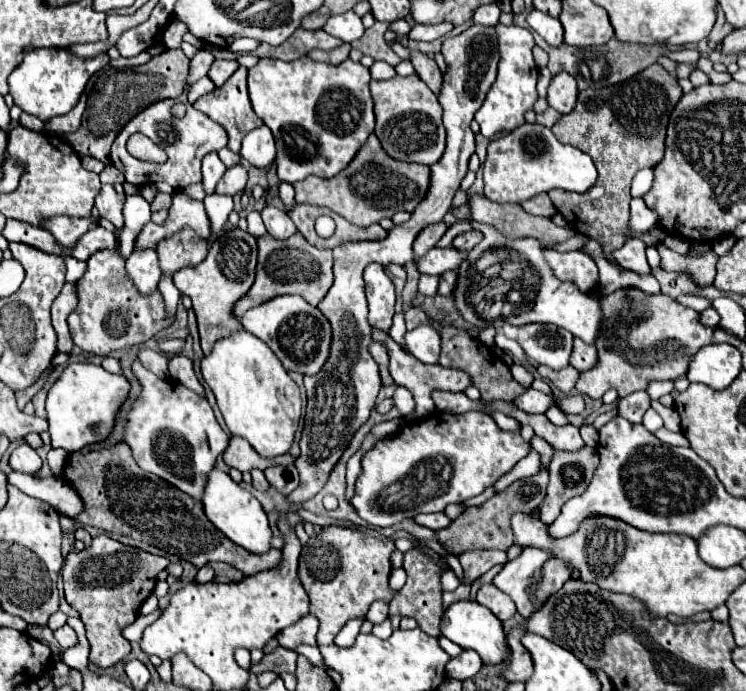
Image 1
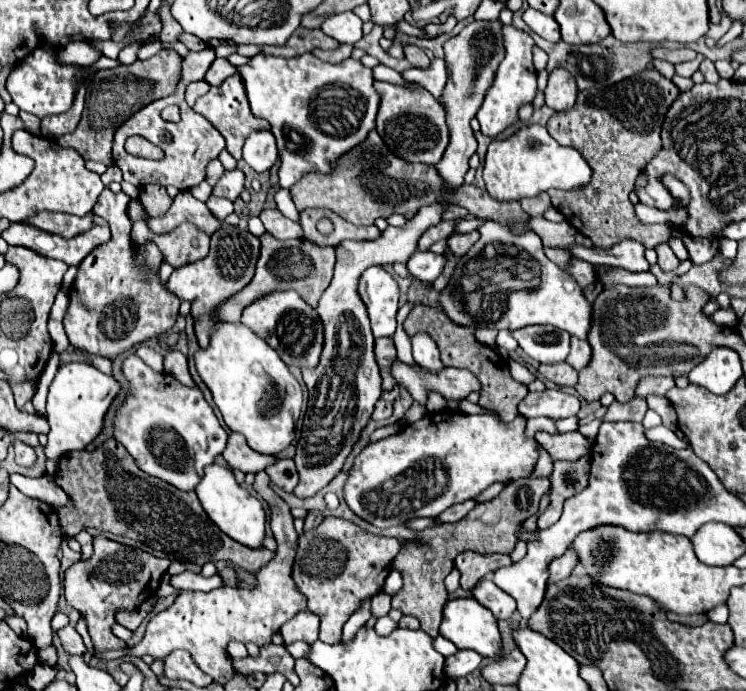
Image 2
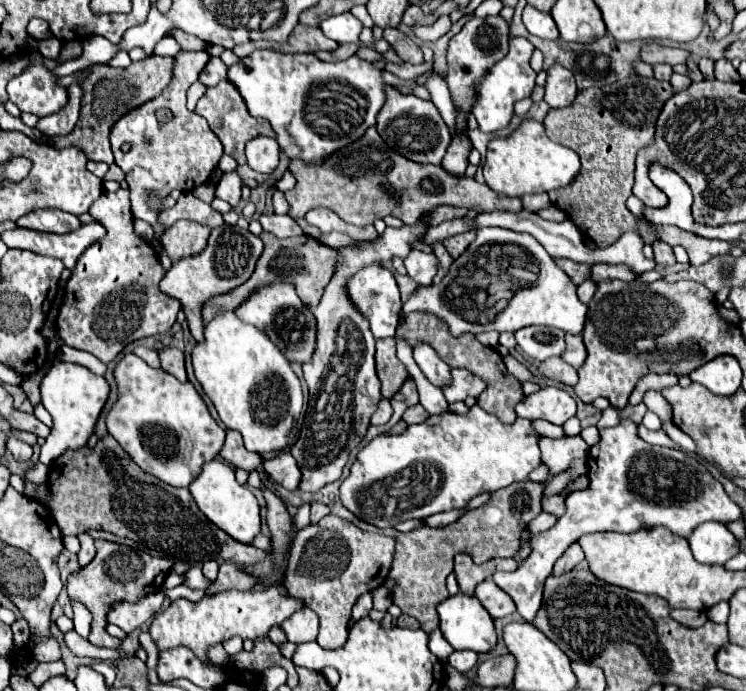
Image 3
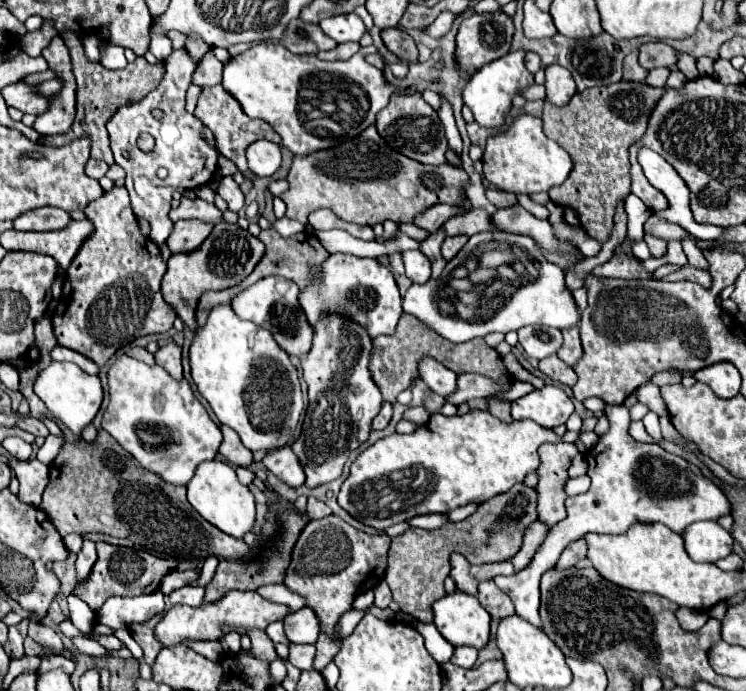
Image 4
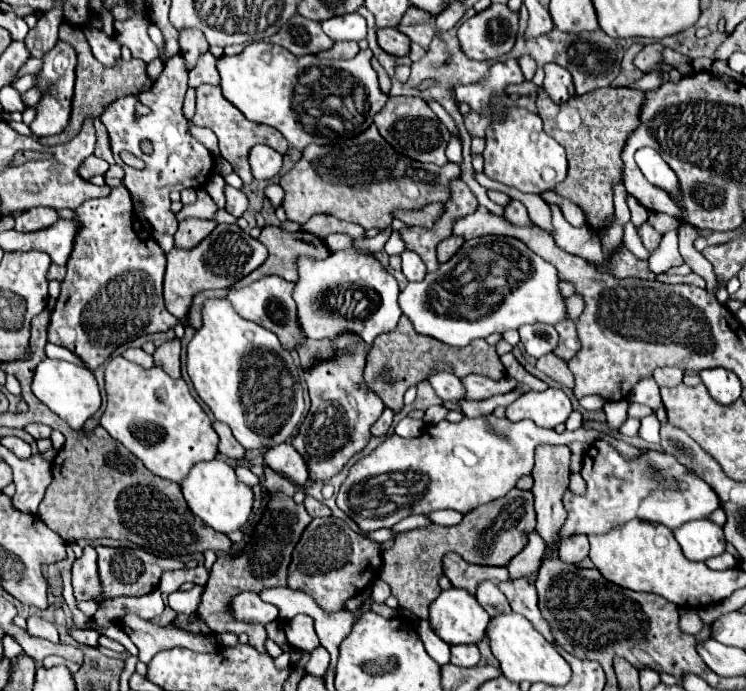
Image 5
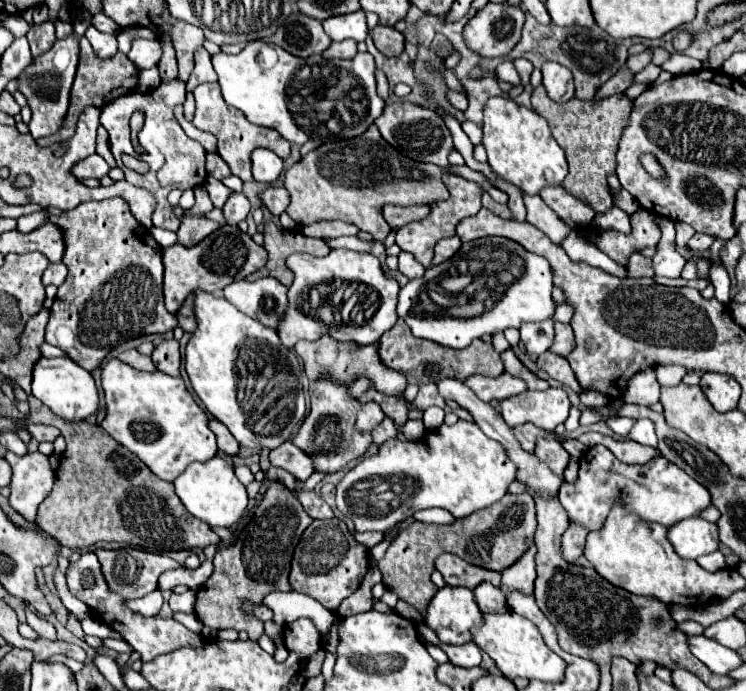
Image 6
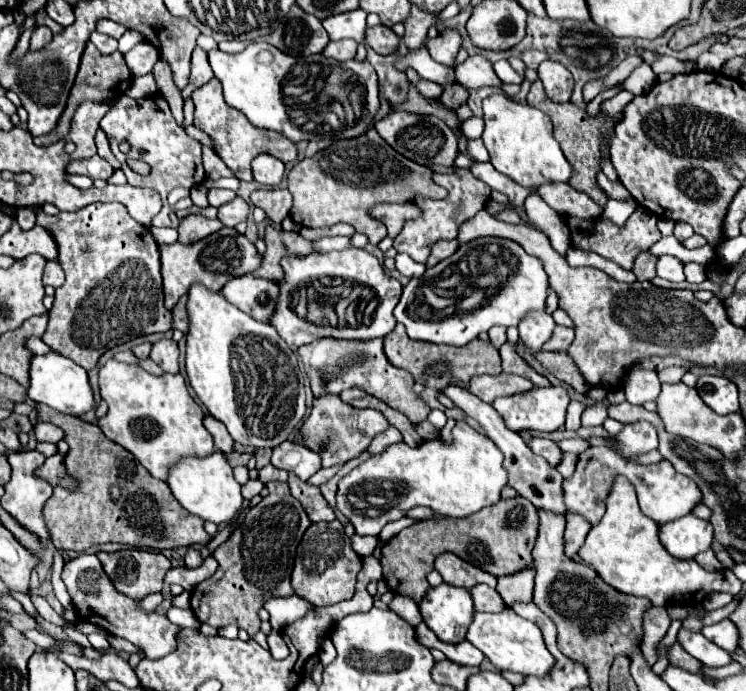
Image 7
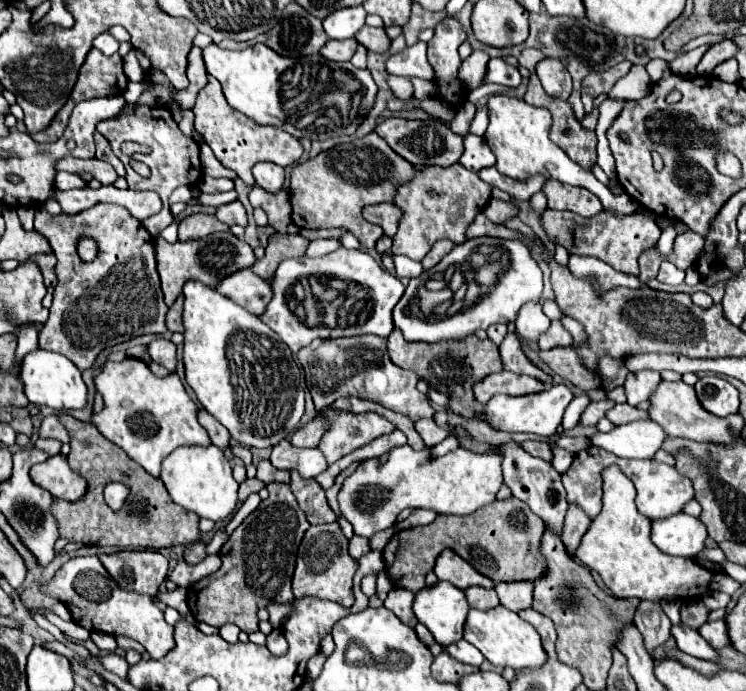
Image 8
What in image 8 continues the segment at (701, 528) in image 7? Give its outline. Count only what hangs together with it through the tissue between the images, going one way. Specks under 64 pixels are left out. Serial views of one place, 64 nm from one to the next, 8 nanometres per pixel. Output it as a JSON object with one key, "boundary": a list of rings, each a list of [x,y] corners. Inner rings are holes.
{"boundary":[[[684,512],[670,516],[668,520],[654,520],[652,540],[662,552],[670,556],[696,558],[706,546],[708,530],[700,518],[688,516]]]}

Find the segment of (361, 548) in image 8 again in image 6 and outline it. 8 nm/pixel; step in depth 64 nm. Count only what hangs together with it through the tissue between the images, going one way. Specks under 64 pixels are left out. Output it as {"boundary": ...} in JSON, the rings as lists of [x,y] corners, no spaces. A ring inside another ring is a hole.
{"boundary":[[[356,532],[354,536],[356,536],[356,540],[364,542],[366,548],[372,548],[372,546],[376,546],[378,542],[382,542],[384,532],[364,532],[364,534],[358,534],[358,532]]]}

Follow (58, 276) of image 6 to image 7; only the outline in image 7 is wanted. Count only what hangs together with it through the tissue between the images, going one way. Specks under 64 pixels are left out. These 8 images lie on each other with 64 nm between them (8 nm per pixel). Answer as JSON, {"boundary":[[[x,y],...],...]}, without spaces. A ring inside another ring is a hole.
{"boundary":[[[48,262],[44,268],[44,286],[58,288],[64,282],[64,270],[58,262]]]}

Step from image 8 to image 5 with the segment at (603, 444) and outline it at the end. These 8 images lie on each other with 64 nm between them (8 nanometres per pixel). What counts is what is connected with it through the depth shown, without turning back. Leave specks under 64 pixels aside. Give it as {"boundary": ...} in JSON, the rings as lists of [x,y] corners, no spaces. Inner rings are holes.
{"boundary":[[[650,414],[646,418],[640,420],[640,438],[644,438],[650,444],[658,444],[660,442],[660,422],[656,418],[656,414]]]}

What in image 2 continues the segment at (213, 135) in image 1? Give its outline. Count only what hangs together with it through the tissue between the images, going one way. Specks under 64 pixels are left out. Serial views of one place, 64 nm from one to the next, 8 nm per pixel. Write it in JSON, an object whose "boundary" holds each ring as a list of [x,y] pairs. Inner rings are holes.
{"boundary":[[[206,46],[202,52],[190,52],[184,58],[184,64],[182,64],[182,80],[178,84],[178,90],[168,98],[160,98],[160,100],[148,104],[148,108],[142,108],[140,112],[136,112],[136,116],[132,116],[130,120],[126,120],[126,124],[120,126],[120,130],[114,136],[112,154],[114,154],[114,164],[122,170],[126,182],[130,182],[130,184],[134,184],[138,188],[142,188],[146,184],[160,184],[160,186],[172,184],[172,186],[176,186],[180,190],[190,190],[192,186],[196,186],[196,184],[200,184],[204,180],[204,168],[206,168],[208,160],[218,156],[224,150],[226,142],[224,142],[224,136],[204,116],[200,116],[190,106],[186,106],[184,90],[186,90],[186,86],[190,82],[204,78],[204,74],[210,68],[212,60],[214,60],[214,52],[210,50],[210,46]],[[170,104],[182,106],[182,118],[176,124],[174,122],[164,122],[164,118],[160,116],[162,110],[166,106],[170,106]],[[134,134],[140,134],[146,140],[160,146],[164,150],[164,160],[154,162],[154,160],[144,160],[144,158],[126,154],[124,152],[124,142],[126,142],[128,136],[134,136]]]}

